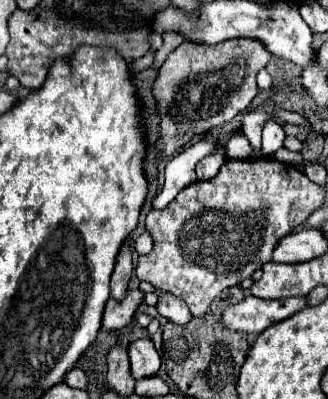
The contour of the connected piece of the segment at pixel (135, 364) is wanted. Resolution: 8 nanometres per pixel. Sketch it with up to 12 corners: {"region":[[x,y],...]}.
{"region":[[148,337],[128,347],[134,379],[154,377],[160,355]]}

